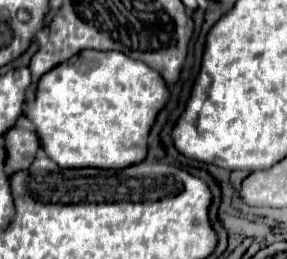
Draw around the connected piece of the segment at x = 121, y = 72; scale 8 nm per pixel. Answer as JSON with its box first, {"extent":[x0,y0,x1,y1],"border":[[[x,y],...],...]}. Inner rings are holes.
{"extent":[25,50,169,170],"border":[[[83,50],[81,56],[53,68],[39,80],[35,100],[27,102],[25,116],[37,126],[37,134],[45,154],[61,168],[101,168],[119,170],[141,164],[149,152],[149,132],[157,114],[169,102],[169,88],[159,72],[133,60],[123,52]]]}

